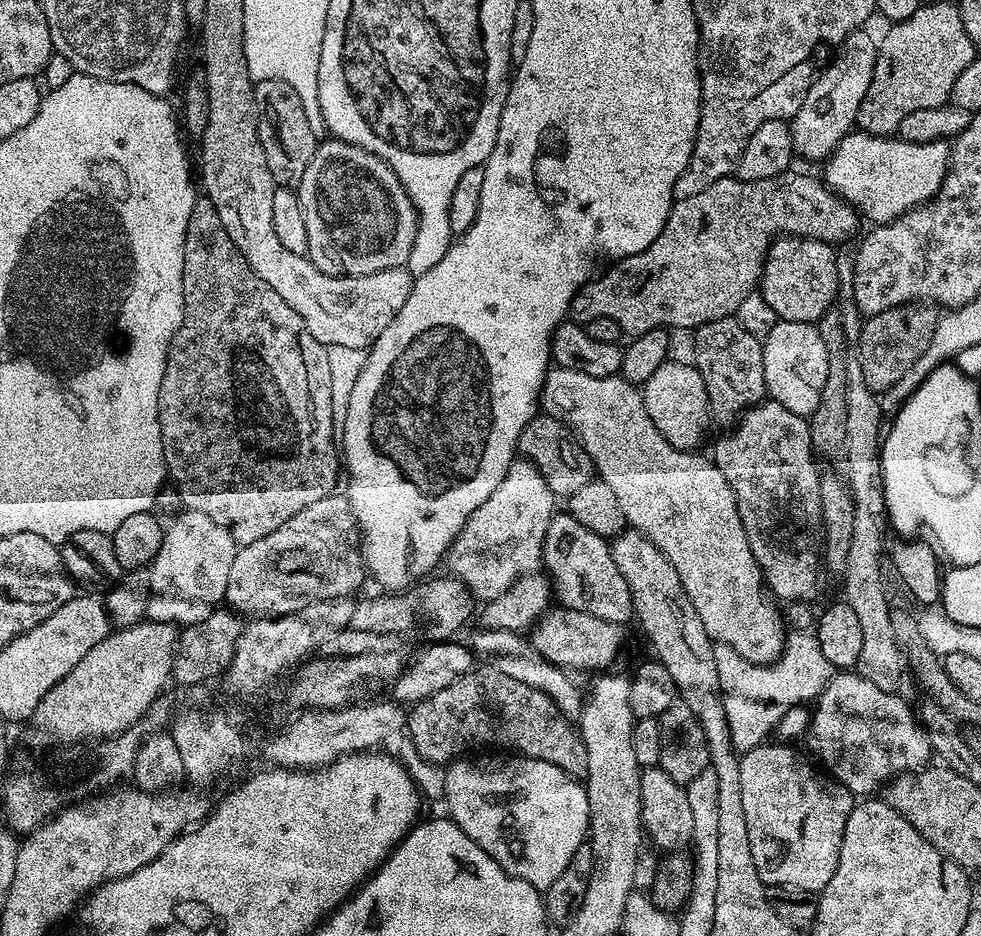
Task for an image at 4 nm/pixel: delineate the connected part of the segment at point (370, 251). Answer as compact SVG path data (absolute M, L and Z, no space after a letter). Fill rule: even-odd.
M325 139L317 143L314 158L310 158L306 174L302 174L298 195L302 219L306 221L307 257L311 264L318 266L318 270L331 276L361 276L407 265L410 250L414 246L416 208L406 194L398 174L394 174L394 170L390 170L382 158L345 140Z

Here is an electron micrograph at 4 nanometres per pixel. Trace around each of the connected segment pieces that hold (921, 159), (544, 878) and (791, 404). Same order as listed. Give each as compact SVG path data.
M853 130L838 142L823 165L822 179L837 196L841 196L846 203L851 204L861 217L872 220L873 225L888 224L912 208L932 199L948 173L948 158L950 155L949 141L926 142L925 144L911 144L899 138L887 136L871 136L868 132Z
M519 754L496 755L500 756L492 756L489 760L457 758L443 769L444 800L448 803L447 815L475 844L482 846L482 850L486 850L486 854L490 854L494 858L494 862L498 862L498 866L502 866L502 870L506 870L510 875L530 882L530 886L546 890L550 886L554 886L554 881L560 877L562 870L566 870L570 858L574 858L574 850L578 850L578 846L586 843L586 837L588 835L588 799L586 798L584 784L579 779L570 777L562 770L558 770L558 766L550 766L550 762L542 762L541 760L535 760L529 756Z
M779 319L768 337L762 340L764 346L764 386L767 395L776 400L790 414L811 417L812 411L822 398L822 386L826 386L826 346L815 323L786 321Z

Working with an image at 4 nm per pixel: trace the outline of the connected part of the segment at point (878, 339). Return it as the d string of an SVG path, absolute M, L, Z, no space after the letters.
M904 304L900 308L891 308L890 310L882 310L882 314L874 314L867 317L860 325L860 338L858 347L858 359L862 366L862 374L866 386L877 394L887 393L890 386L894 386L906 374L906 370L910 370L910 366L914 366L914 362L918 362L918 358L922 358L922 354L926 354L926 350L930 346L930 338L934 338L934 330L938 312L931 304Z

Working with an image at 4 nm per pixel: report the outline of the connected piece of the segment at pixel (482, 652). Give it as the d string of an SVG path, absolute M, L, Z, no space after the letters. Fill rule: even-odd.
M481 627L470 639L473 657L481 665L498 670L502 674L510 674L510 678L518 678L518 682L526 682L526 686L534 686L534 690L542 690L558 706L561 713L569 719L579 717L583 704L583 691L571 681L569 673L554 666L548 659L542 658L531 643L523 635L510 630L494 630Z

